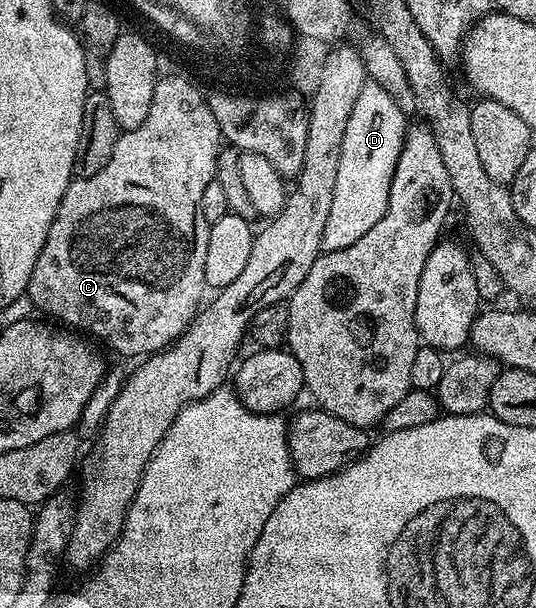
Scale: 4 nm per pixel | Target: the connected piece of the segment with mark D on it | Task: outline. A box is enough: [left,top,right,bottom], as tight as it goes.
[322,82,408,252]

